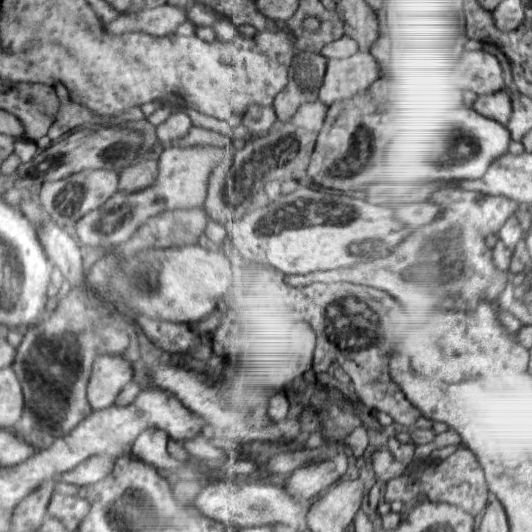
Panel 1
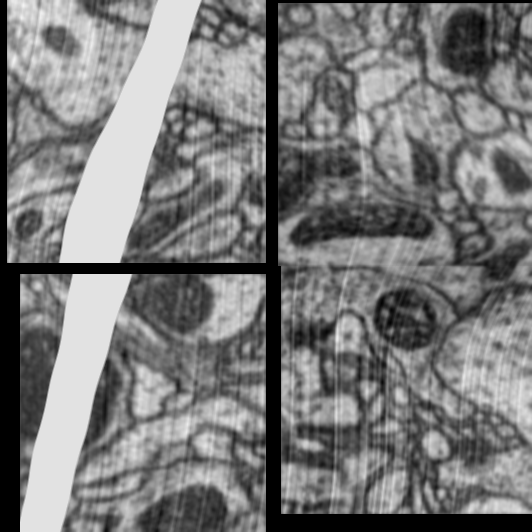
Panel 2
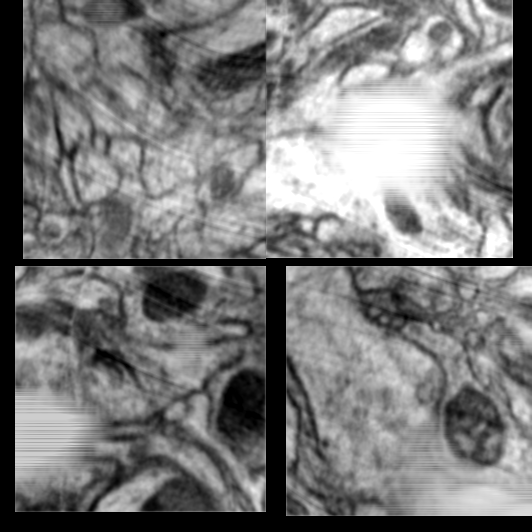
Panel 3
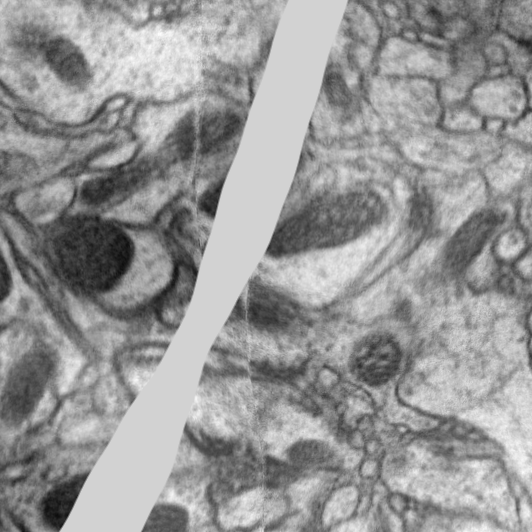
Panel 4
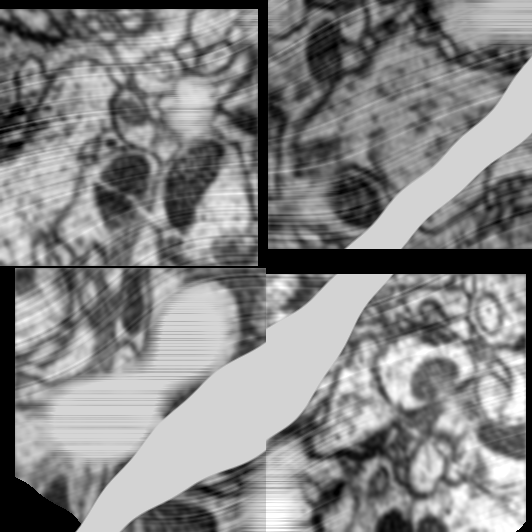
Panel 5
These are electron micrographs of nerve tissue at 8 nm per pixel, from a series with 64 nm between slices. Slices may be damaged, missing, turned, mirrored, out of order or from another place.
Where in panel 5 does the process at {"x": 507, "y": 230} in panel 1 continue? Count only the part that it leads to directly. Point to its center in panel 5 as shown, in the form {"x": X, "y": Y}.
{"x": 352, "y": 23}

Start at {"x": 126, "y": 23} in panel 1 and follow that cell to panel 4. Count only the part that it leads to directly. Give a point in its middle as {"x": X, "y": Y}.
{"x": 141, "y": 13}

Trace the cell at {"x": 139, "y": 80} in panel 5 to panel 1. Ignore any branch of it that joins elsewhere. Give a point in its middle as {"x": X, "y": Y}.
{"x": 358, "y": 128}

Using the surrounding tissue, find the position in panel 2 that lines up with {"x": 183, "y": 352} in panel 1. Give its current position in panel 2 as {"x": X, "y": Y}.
{"x": 230, "y": 364}

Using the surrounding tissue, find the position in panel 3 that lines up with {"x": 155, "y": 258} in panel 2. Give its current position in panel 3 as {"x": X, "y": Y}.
{"x": 391, "y": 6}

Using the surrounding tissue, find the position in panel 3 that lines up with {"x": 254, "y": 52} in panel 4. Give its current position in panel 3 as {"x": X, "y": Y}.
{"x": 249, "y": 177}

